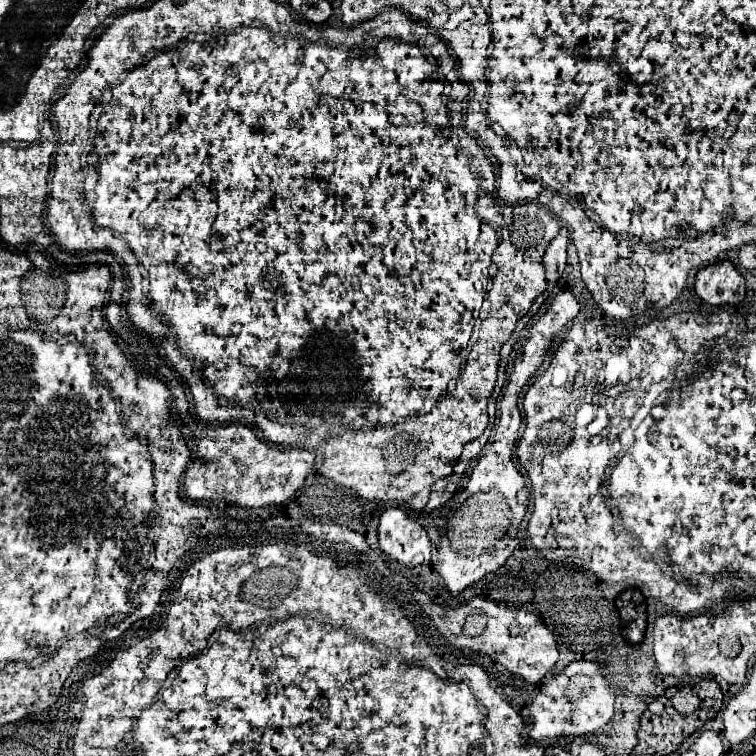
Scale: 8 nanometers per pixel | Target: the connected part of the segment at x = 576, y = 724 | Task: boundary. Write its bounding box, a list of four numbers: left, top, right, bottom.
[529,659,615,743]

